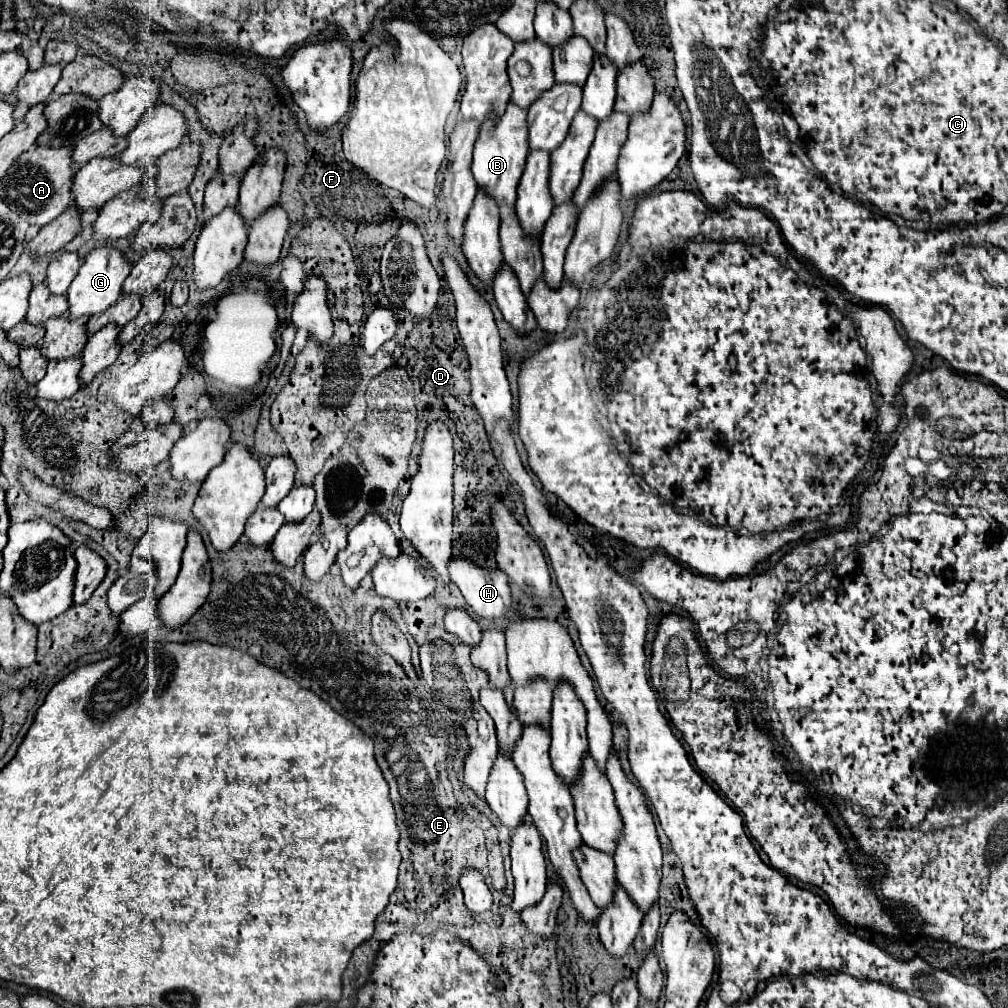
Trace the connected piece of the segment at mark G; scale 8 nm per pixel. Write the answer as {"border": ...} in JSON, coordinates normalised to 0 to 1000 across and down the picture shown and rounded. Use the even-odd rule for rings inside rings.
{"border":[[[110,242],[92,246],[90,250],[84,252],[82,262],[78,266],[78,272],[74,274],[74,280],[70,280],[70,286],[66,288],[66,298],[68,298],[68,315],[78,315],[78,313],[94,313],[102,308],[106,308],[120,292],[120,284],[124,276],[130,270],[128,258],[122,254],[120,248],[112,246]]]}

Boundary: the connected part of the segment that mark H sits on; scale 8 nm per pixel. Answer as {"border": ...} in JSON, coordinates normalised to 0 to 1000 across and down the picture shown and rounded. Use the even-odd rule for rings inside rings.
{"border":[[[447,552],[447,558],[445,558],[445,571],[447,571],[447,577],[451,577],[459,589],[459,593],[463,595],[465,603],[479,611],[481,615],[491,615],[495,617],[505,605],[507,605],[507,585],[505,585],[505,577],[503,577],[503,571],[491,563],[491,565],[481,565],[477,562],[473,562],[471,558],[459,554],[459,552]]]}

